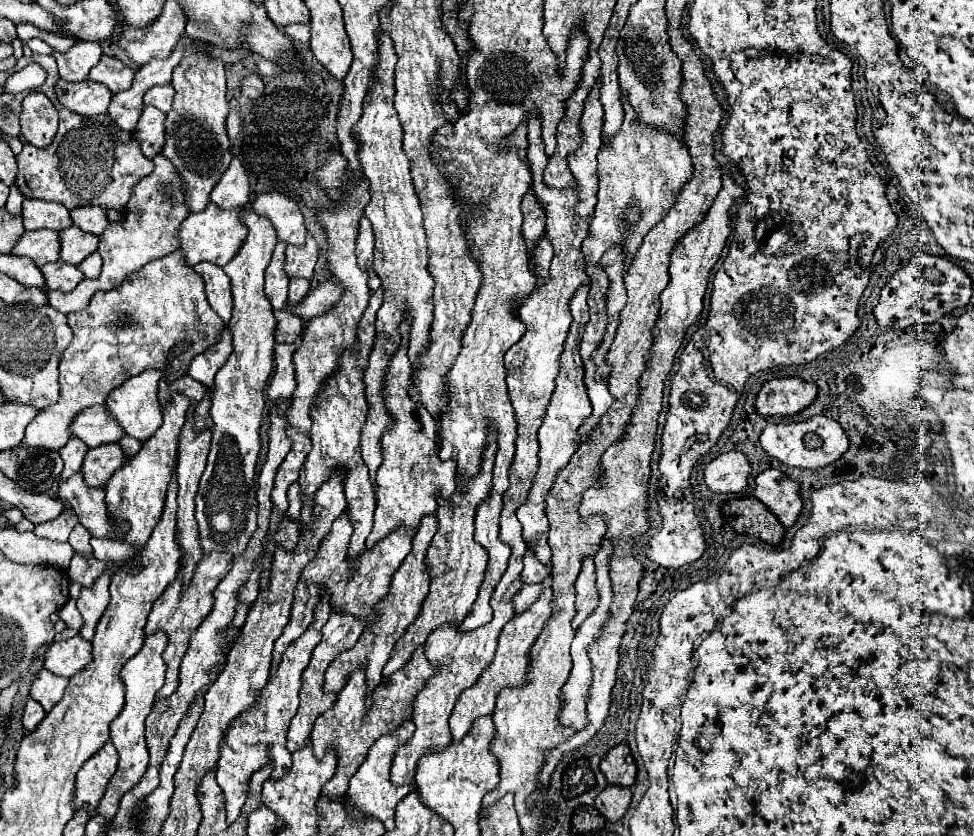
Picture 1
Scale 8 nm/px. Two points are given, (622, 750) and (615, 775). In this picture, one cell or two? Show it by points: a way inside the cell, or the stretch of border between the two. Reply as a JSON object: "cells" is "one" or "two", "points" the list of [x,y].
{"cells":"one","points":[[613,762]]}

